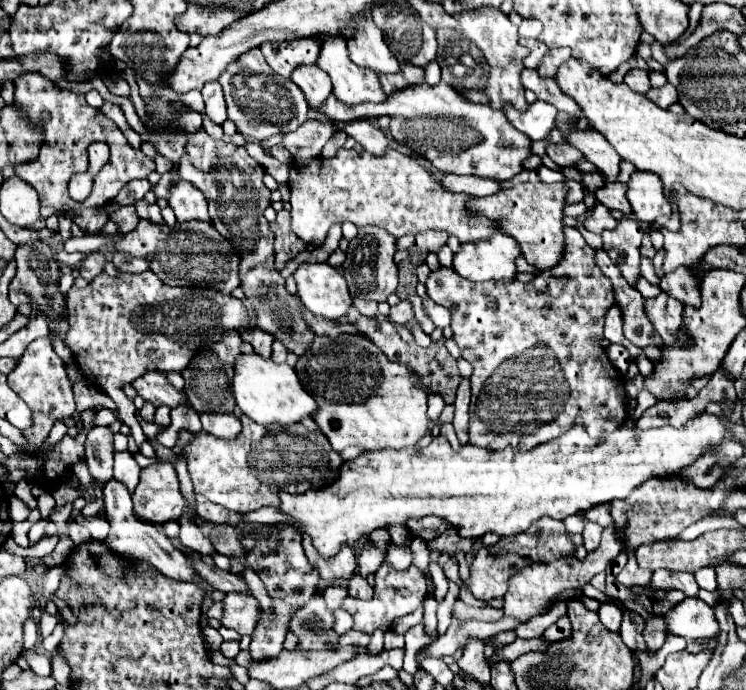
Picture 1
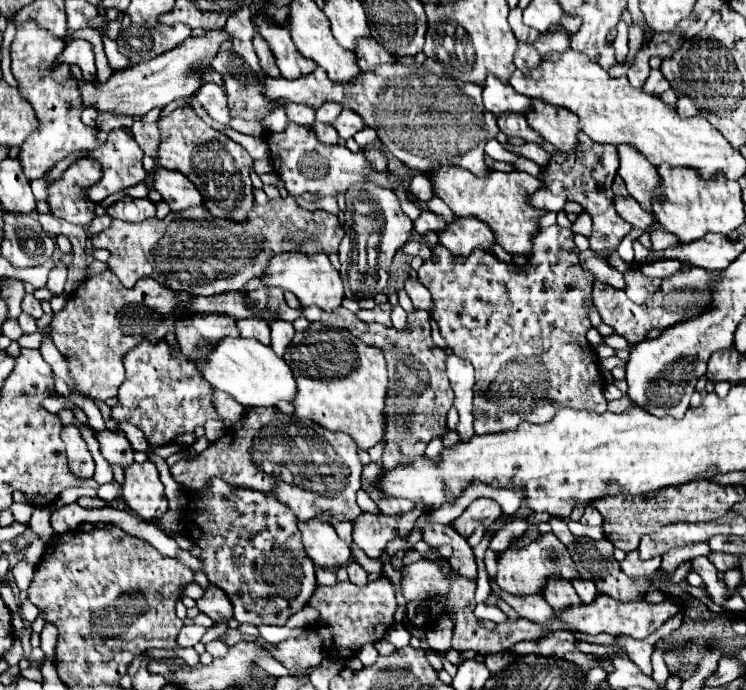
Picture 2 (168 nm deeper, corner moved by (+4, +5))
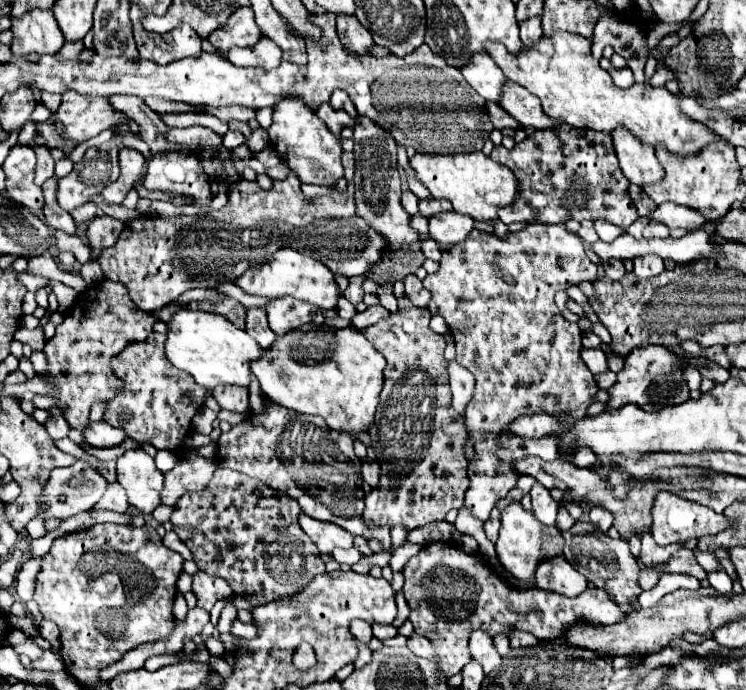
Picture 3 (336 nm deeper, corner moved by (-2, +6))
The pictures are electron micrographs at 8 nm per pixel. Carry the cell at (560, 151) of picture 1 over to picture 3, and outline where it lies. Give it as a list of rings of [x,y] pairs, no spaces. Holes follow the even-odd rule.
[[[485,102],[485,110],[493,122],[493,126],[497,130],[503,130],[503,128],[519,128],[517,120],[513,120],[497,102]]]

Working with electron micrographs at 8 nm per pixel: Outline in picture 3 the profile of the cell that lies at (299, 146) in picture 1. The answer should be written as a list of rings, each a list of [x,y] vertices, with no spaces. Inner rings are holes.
[[[335,90],[335,92],[333,92],[333,96],[331,96],[331,106],[337,108],[337,110],[345,110],[345,112],[351,114],[351,116],[357,116],[357,110],[355,110],[349,94],[343,92],[343,90]]]

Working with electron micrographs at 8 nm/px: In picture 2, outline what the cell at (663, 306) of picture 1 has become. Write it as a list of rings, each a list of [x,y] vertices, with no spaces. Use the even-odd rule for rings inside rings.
[[[631,269],[625,273],[625,293],[635,303],[645,303],[659,291],[659,285],[647,279],[639,269]]]

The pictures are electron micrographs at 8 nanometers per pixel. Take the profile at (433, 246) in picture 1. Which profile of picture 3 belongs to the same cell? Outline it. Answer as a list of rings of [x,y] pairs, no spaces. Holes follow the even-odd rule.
[[[427,198],[427,200],[421,200],[421,202],[419,202],[419,210],[421,210],[421,214],[427,218],[427,216],[431,216],[433,212],[451,210],[451,204],[449,204],[449,200],[435,200],[435,198]]]

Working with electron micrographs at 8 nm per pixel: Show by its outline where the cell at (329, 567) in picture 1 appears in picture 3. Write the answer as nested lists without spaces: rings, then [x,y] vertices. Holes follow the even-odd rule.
[[[301,512],[299,526],[313,540],[313,544],[319,548],[321,554],[329,554],[333,548],[351,548],[353,546],[353,534],[339,528],[337,524],[313,520]]]

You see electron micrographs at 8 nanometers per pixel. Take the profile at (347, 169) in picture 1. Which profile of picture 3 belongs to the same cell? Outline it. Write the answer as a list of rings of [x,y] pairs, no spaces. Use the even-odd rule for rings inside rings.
[[[287,96],[285,100],[279,100],[273,106],[273,114],[277,116],[277,122],[273,122],[267,130],[271,144],[285,158],[287,166],[293,172],[297,172],[305,184],[329,186],[343,176],[343,166],[341,166],[343,150],[339,138],[325,128],[321,118],[311,108],[307,108],[301,98]]]

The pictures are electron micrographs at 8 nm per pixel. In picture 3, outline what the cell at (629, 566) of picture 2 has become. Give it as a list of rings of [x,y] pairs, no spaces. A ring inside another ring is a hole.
[[[645,528],[643,530],[643,536],[641,536],[640,559],[643,560],[643,564],[647,564],[647,566],[659,564],[659,562],[667,560],[667,558],[672,556],[673,552],[679,548],[679,544],[670,544],[665,547],[657,546],[653,536],[651,536],[651,530]]]

